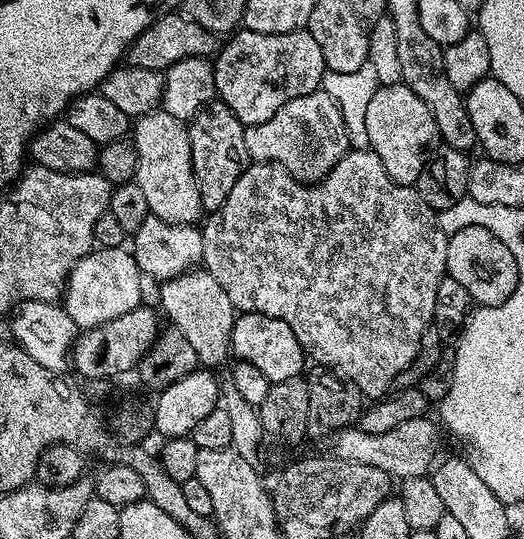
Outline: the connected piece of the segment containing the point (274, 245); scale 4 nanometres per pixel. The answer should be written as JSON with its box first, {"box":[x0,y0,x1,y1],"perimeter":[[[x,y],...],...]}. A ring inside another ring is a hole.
{"box":[201,150,448,398],"perimeter":[[[369,150],[347,152],[328,175],[317,182],[297,180],[284,166],[265,162],[247,163],[246,169],[236,178],[236,186],[232,186],[228,198],[222,208],[209,213],[201,225],[202,259],[207,272],[224,286],[228,298],[232,298],[235,309],[239,313],[259,312],[272,318],[280,318],[280,322],[288,322],[292,326],[292,334],[306,351],[307,357],[315,365],[328,368],[337,376],[351,380],[362,391],[363,397],[382,398],[394,388],[394,379],[414,361],[418,347],[427,328],[435,323],[436,290],[440,290],[440,282],[448,275],[446,255],[448,254],[448,236],[441,229],[438,212],[424,202],[417,187],[409,184],[398,184],[384,170],[384,162],[378,155]]]}

